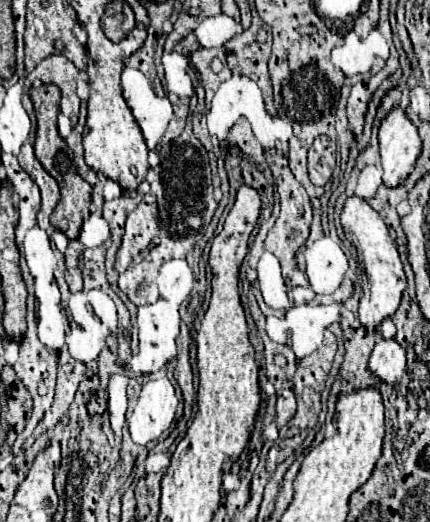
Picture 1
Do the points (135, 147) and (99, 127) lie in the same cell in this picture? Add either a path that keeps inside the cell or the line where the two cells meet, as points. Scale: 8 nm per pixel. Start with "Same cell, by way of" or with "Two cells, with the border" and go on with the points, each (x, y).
Same cell, by way of (115, 141)

